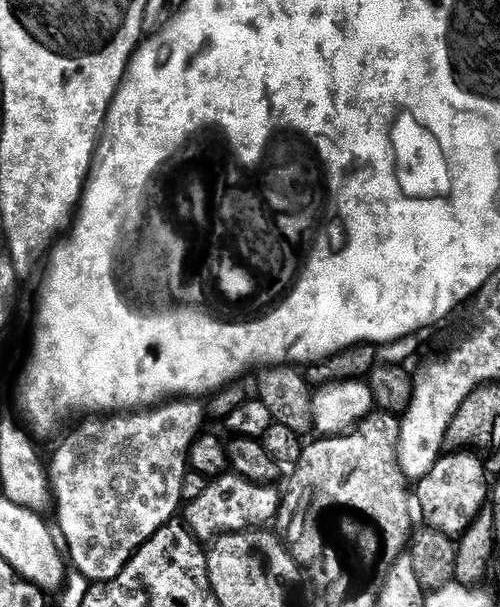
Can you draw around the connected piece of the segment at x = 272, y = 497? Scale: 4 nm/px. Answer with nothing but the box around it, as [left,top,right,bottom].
[187,471,282,539]

